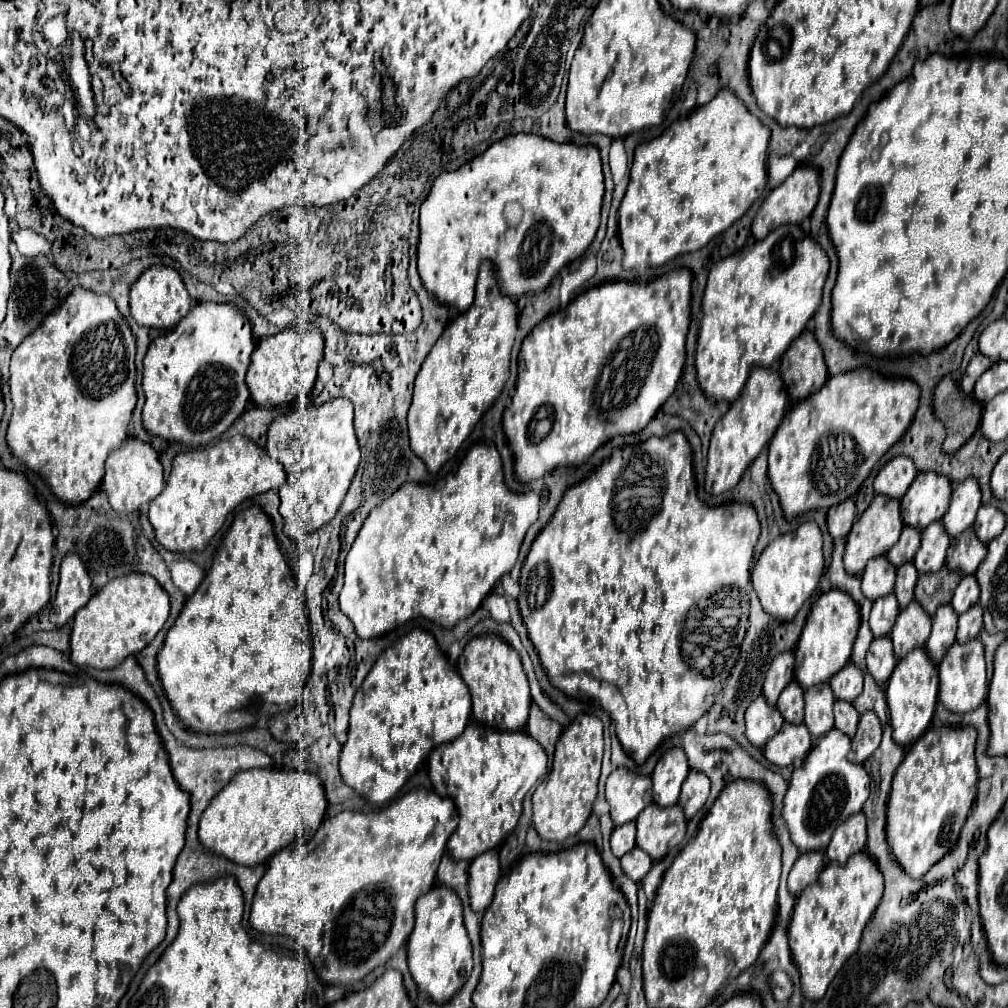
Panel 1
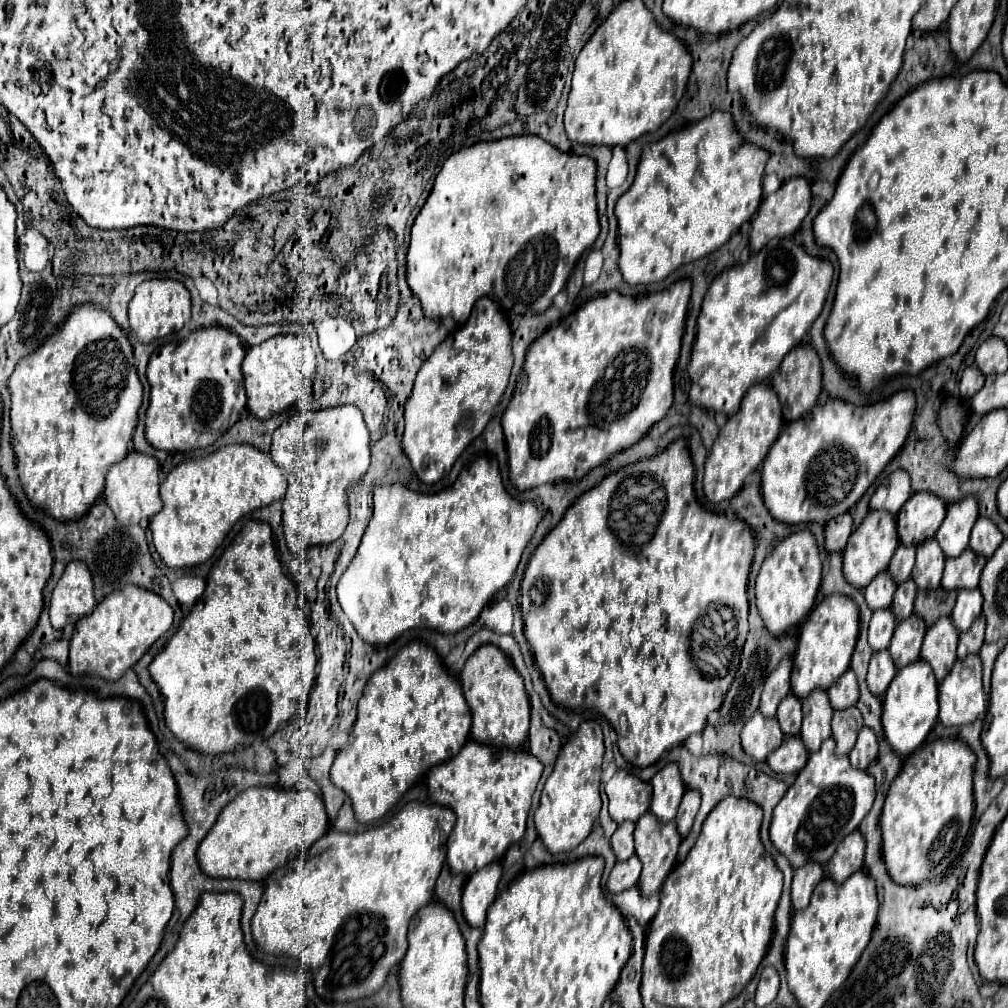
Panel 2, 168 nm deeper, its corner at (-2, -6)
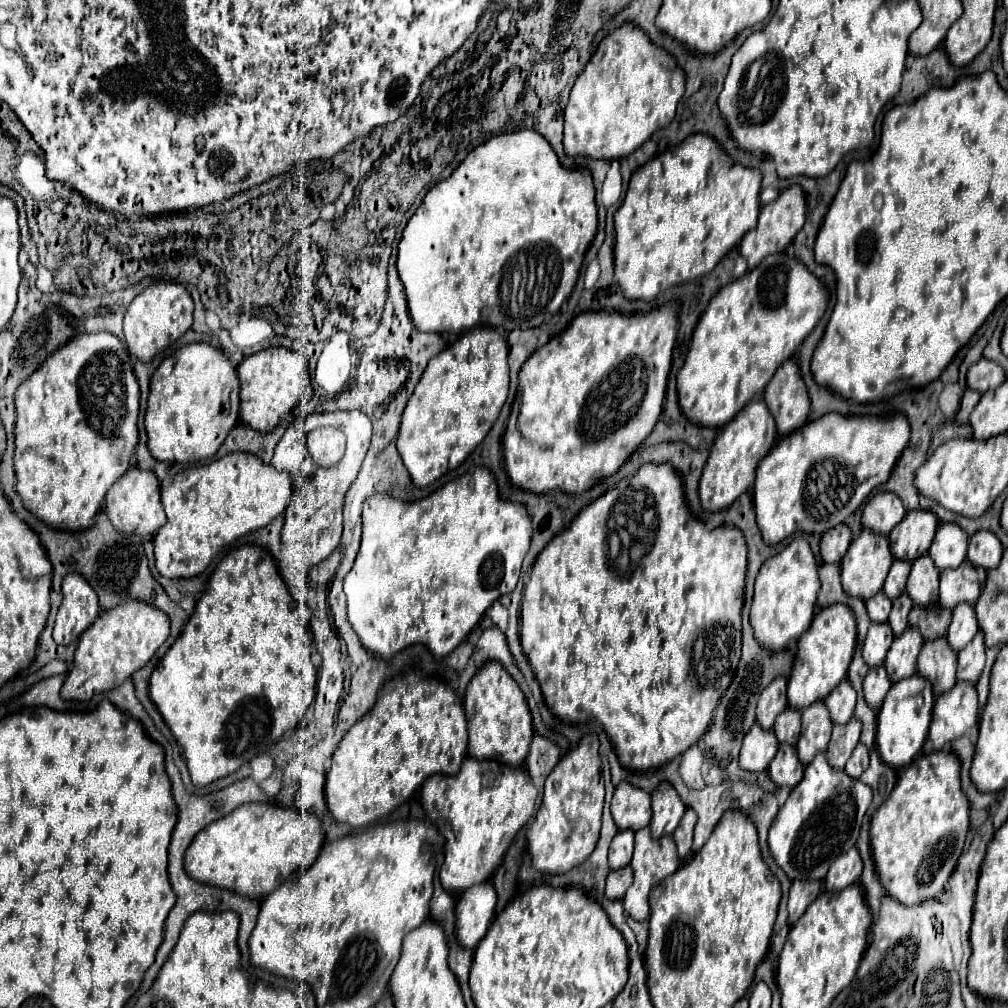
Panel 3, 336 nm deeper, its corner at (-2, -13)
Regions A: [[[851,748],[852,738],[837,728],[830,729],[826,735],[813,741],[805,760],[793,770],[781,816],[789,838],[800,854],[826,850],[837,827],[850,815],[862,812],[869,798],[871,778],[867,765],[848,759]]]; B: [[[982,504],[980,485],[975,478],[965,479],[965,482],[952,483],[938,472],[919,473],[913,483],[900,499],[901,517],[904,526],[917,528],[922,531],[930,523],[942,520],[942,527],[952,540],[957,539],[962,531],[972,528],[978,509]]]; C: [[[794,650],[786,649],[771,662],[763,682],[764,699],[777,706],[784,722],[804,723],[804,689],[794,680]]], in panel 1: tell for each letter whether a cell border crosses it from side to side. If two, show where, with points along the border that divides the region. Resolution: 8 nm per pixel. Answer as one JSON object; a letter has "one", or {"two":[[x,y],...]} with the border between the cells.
{"A":"one","B":{"two":[[953,483],[950,501],[941,517],[942,519]]},"C":{"two":[[794,680],[780,693],[776,704]]}}

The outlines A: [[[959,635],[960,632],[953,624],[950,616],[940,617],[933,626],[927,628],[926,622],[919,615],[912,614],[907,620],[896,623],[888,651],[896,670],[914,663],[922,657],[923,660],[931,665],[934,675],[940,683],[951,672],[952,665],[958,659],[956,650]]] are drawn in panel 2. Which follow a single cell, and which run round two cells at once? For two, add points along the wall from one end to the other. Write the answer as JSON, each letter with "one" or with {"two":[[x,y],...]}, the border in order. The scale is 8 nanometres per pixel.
{"A":{"two":[[927,628],[920,649],[921,656]]}}

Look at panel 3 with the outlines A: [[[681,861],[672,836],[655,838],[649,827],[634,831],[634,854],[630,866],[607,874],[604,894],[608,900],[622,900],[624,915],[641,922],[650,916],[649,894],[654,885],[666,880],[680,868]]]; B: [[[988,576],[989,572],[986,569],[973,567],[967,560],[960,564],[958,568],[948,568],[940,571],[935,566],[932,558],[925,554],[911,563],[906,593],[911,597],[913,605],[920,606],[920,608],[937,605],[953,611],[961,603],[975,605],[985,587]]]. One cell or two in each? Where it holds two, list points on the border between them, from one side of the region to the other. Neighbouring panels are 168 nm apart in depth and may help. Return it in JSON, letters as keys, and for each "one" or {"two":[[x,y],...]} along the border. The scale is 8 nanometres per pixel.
{"A":{"two":[[630,866],[632,879],[622,899]]},"B":{"two":[[940,571],[938,588],[937,604]]}}

